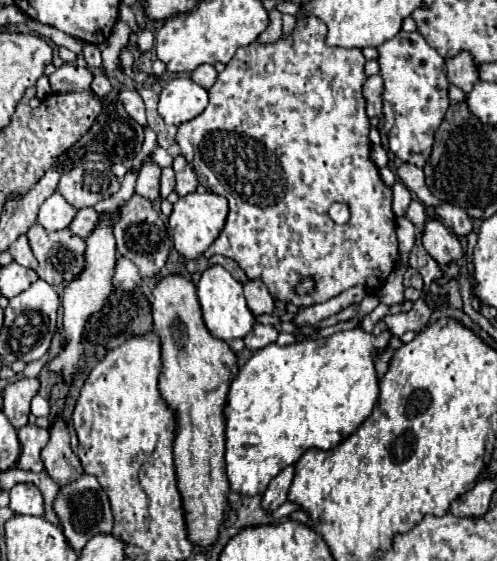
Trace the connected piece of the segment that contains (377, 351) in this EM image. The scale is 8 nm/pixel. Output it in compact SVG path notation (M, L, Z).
M362 326L352 330L340 330L328 338L294 342L288 346L268 344L254 352L254 356L242 366L234 378L228 402L226 402L226 476L230 488L238 494L262 494L270 480L274 480L286 466L298 462L298 458L310 450L332 450L348 434L354 434L372 412L380 394L380 380L376 372L376 360L392 340L392 332L384 330L380 336L366 332Z

